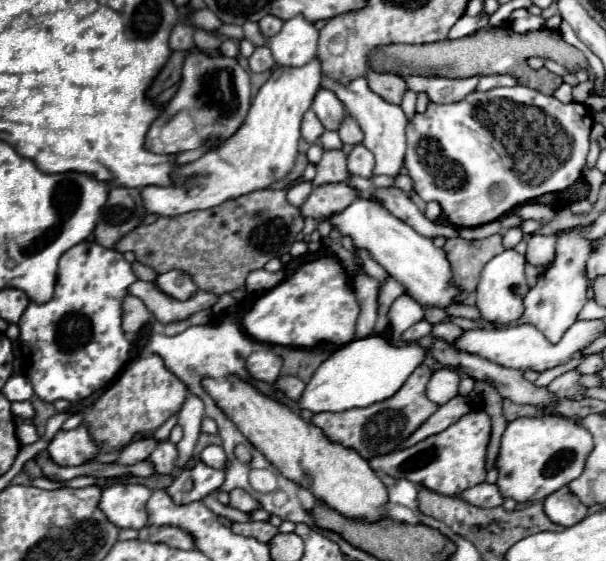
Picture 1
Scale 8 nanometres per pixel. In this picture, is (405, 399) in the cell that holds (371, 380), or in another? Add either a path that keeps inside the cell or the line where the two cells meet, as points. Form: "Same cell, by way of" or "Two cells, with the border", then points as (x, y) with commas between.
Two cells, with the border (346, 411), (352, 408), (365, 408), (392, 398), (404, 385), (404, 382), (416, 371), (416, 368), (423, 364)

